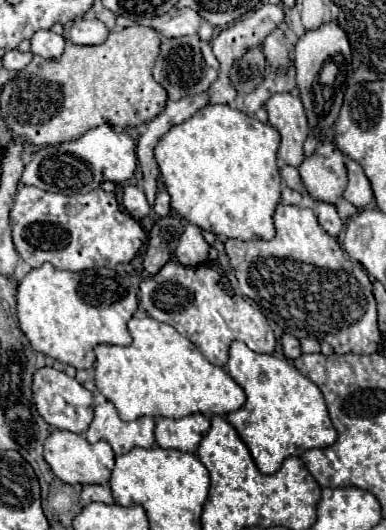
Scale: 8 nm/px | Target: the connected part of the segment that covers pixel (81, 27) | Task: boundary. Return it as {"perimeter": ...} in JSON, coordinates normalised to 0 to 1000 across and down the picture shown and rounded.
{"perimeter":[[[197,36],[187,51],[176,55],[176,77],[197,85],[254,85],[269,81],[280,66],[280,55],[264,40],[223,40],[223,36]]]}

